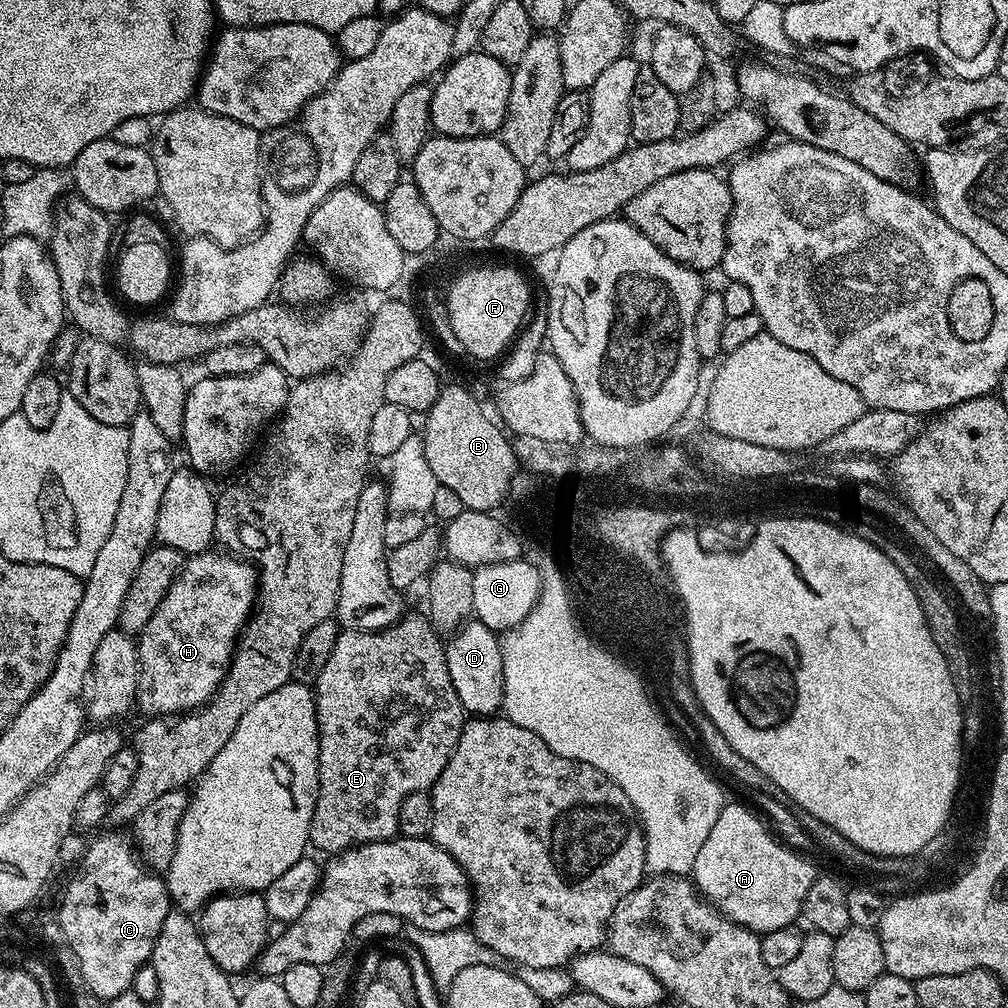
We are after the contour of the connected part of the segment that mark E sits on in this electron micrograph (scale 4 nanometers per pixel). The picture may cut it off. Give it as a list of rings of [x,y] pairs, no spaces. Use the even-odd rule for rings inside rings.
[[[427,615],[401,616],[396,624],[381,627],[380,632],[348,632],[341,631],[338,642],[334,642],[334,651],[326,666],[322,666],[322,674],[316,679],[314,695],[316,697],[316,717],[318,718],[318,798],[314,806],[314,818],[310,822],[308,839],[311,847],[321,848],[327,854],[345,852],[347,848],[357,848],[359,844],[391,840],[400,831],[398,826],[398,810],[402,802],[415,792],[428,792],[432,783],[446,770],[446,762],[454,754],[458,746],[458,738],[466,723],[466,713],[462,702],[458,702],[458,694],[454,694],[454,682],[450,682],[450,670],[446,666],[446,647],[441,633],[437,632]]]

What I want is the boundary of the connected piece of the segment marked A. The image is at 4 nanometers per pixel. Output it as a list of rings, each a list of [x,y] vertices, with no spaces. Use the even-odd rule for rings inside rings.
[[[728,802],[694,858],[690,879],[696,891],[725,918],[763,934],[793,927],[801,919],[804,899],[817,875],[810,861],[779,844],[746,805]]]

